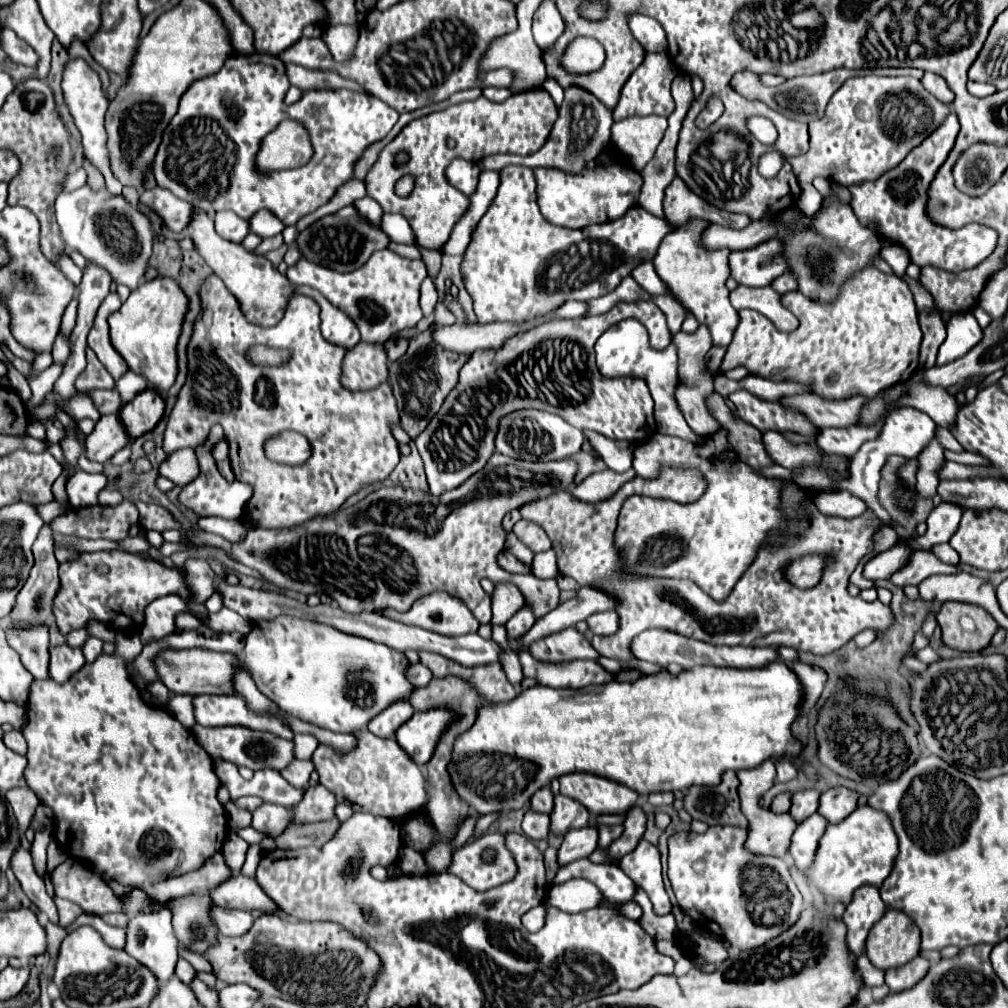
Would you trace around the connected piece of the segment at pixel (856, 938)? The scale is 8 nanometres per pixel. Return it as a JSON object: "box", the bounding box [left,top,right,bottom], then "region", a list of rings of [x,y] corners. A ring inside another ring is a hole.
{"box":[843,885,887,957],"region":[[[863,885],[853,893],[853,899],[843,913],[843,923],[847,925],[847,947],[855,957],[863,955],[865,939],[885,911],[887,907],[879,897],[877,887]]]}

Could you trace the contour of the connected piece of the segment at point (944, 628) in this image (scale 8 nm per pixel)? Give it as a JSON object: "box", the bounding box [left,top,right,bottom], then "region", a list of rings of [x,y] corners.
{"box":[937,601,999,653],"region":[[[947,601],[937,613],[937,623],[941,627],[941,641],[957,651],[977,653],[985,649],[999,629],[995,619],[977,605]]]}

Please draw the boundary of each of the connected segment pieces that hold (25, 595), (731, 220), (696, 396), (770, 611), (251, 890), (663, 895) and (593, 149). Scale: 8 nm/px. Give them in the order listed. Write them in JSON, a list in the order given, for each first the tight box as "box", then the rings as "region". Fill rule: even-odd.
[{"box":[7,523,61,629],"region":[[[49,523],[43,525],[39,537],[33,543],[33,555],[35,555],[35,565],[31,569],[29,581],[23,585],[21,593],[17,595],[17,603],[7,615],[7,625],[15,629],[29,629],[29,625],[47,625],[49,619],[53,617],[53,597],[57,595],[57,589],[61,587],[59,583],[59,561],[53,555],[53,531],[49,529]]]},{"box":[663,177,749,229],"region":[[[679,177],[673,179],[673,183],[665,189],[663,206],[667,221],[673,225],[685,225],[691,219],[705,219],[735,229],[749,225],[749,217],[745,217],[745,213],[725,213],[723,209],[709,205],[699,195],[695,195]]]},{"box":[672,325,717,435],"region":[[[701,325],[695,333],[683,333],[679,331],[672,339],[673,345],[677,345],[679,387],[677,387],[677,403],[685,415],[685,421],[697,435],[709,435],[711,431],[717,431],[717,421],[711,419],[705,407],[705,397],[713,391],[713,375],[708,372],[705,356],[711,349],[712,339],[705,325]]]},{"box":[519,469,895,661],"region":[[[663,469],[661,475],[653,481],[647,481],[641,477],[627,481],[625,485],[619,487],[619,491],[613,497],[599,501],[599,503],[583,503],[583,501],[575,499],[569,489],[559,489],[557,493],[551,493],[543,501],[529,501],[529,503],[521,505],[521,509],[519,509],[521,517],[531,523],[537,523],[549,535],[549,539],[553,543],[553,551],[557,553],[557,565],[559,565],[561,575],[571,575],[579,585],[595,585],[599,589],[605,589],[607,593],[611,593],[619,599],[619,607],[617,607],[619,631],[609,637],[595,635],[591,645],[597,649],[597,653],[601,653],[603,657],[609,657],[609,659],[617,659],[617,661],[631,661],[633,655],[629,653],[629,641],[633,641],[633,637],[637,637],[645,629],[669,629],[673,633],[681,633],[683,637],[693,637],[693,639],[699,639],[699,641],[705,641],[711,645],[753,645],[753,647],[781,645],[781,647],[793,647],[799,651],[811,651],[815,655],[829,655],[829,653],[841,649],[847,641],[851,641],[857,633],[861,633],[865,629],[881,629],[881,633],[883,633],[895,623],[895,615],[893,615],[891,607],[883,605],[881,601],[867,603],[861,597],[851,597],[847,593],[847,577],[857,567],[859,559],[873,549],[875,529],[881,529],[881,525],[887,525],[873,513],[873,509],[867,509],[861,517],[855,517],[855,519],[839,519],[839,517],[825,517],[817,509],[813,509],[813,505],[809,505],[811,527],[805,531],[805,535],[799,539],[793,539],[793,541],[773,535],[769,539],[769,547],[757,555],[753,565],[737,581],[731,595],[721,603],[713,601],[693,581],[677,581],[677,579],[661,579],[661,577],[631,577],[631,575],[617,573],[617,569],[621,569],[621,567],[619,567],[619,553],[613,547],[613,533],[617,527],[619,509],[627,497],[641,493],[641,495],[651,495],[651,497],[673,499],[677,503],[691,503],[691,501],[699,499],[703,491],[705,491],[705,481],[701,479],[699,473],[681,471],[681,469]],[[805,555],[821,555],[825,559],[825,569],[821,573],[821,581],[809,589],[801,589],[801,587],[793,585],[789,581],[789,577],[785,575],[787,565],[791,565],[793,561],[797,561]]]},{"box":[211,875,277,913],"region":[[[237,875],[221,883],[217,889],[213,889],[211,899],[215,905],[227,907],[227,909],[245,909],[245,911],[263,911],[263,913],[277,913],[277,905],[273,905],[273,899],[257,885],[255,879],[249,879],[245,875]]]},{"box":[619,839,673,915],"region":[[[641,839],[635,851],[627,853],[619,861],[619,867],[635,881],[637,887],[641,887],[649,895],[657,915],[669,915],[673,911],[673,905],[669,901],[669,895],[661,879],[659,859],[661,859],[659,849],[651,845],[647,839]]]},{"box":[479,85,613,173],"region":[[[571,85],[571,89],[565,89],[565,101],[559,107],[558,119],[551,129],[551,135],[547,139],[547,143],[533,155],[509,155],[496,154],[483,157],[483,161],[479,163],[479,167],[483,167],[485,171],[501,171],[503,167],[508,165],[520,165],[523,167],[557,167],[563,171],[571,171],[571,173],[579,173],[581,169],[585,169],[587,159],[595,159],[607,145],[611,133],[609,127],[613,125],[611,113],[609,109],[597,101],[597,97],[593,97],[589,91],[579,89],[577,85]]]}]

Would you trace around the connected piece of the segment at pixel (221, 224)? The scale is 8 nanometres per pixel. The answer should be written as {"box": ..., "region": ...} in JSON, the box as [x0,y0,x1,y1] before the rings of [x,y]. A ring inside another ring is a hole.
{"box":[215,211,249,243],"region":[[[221,211],[215,215],[215,231],[227,241],[241,243],[243,237],[249,233],[249,223],[237,217],[233,211]]]}

